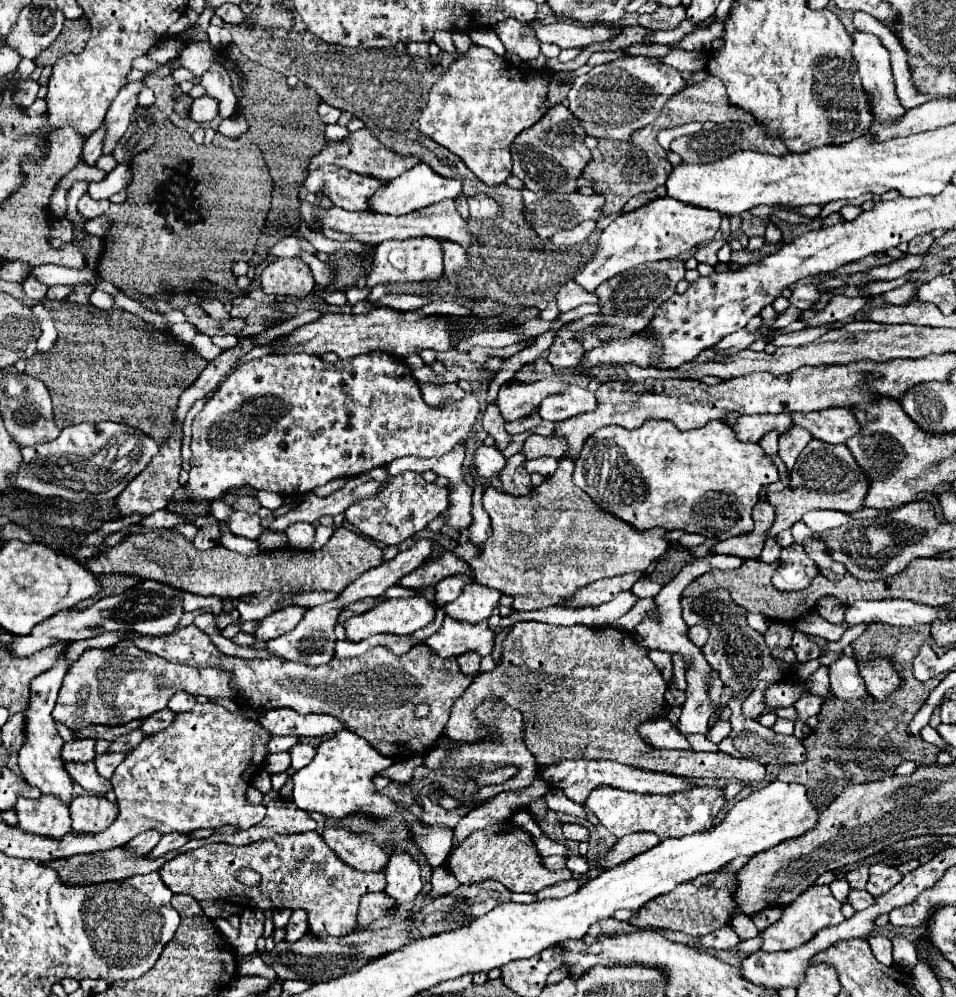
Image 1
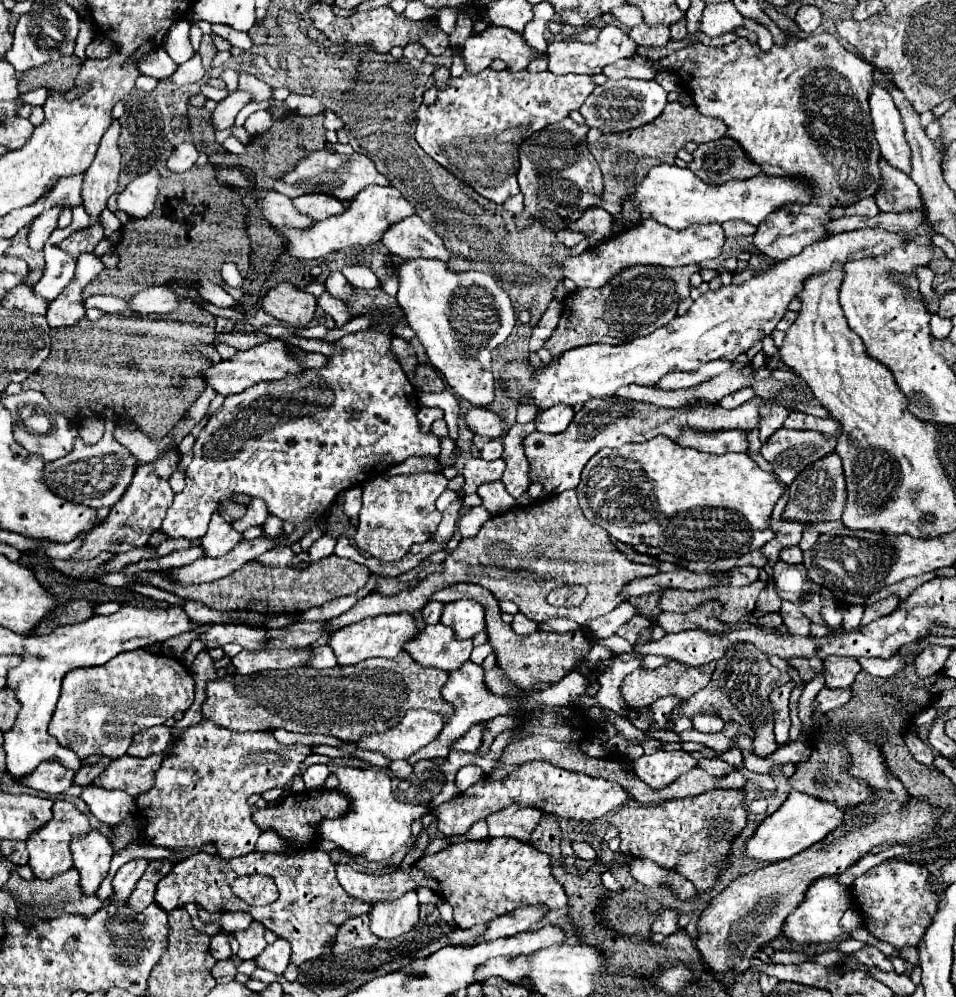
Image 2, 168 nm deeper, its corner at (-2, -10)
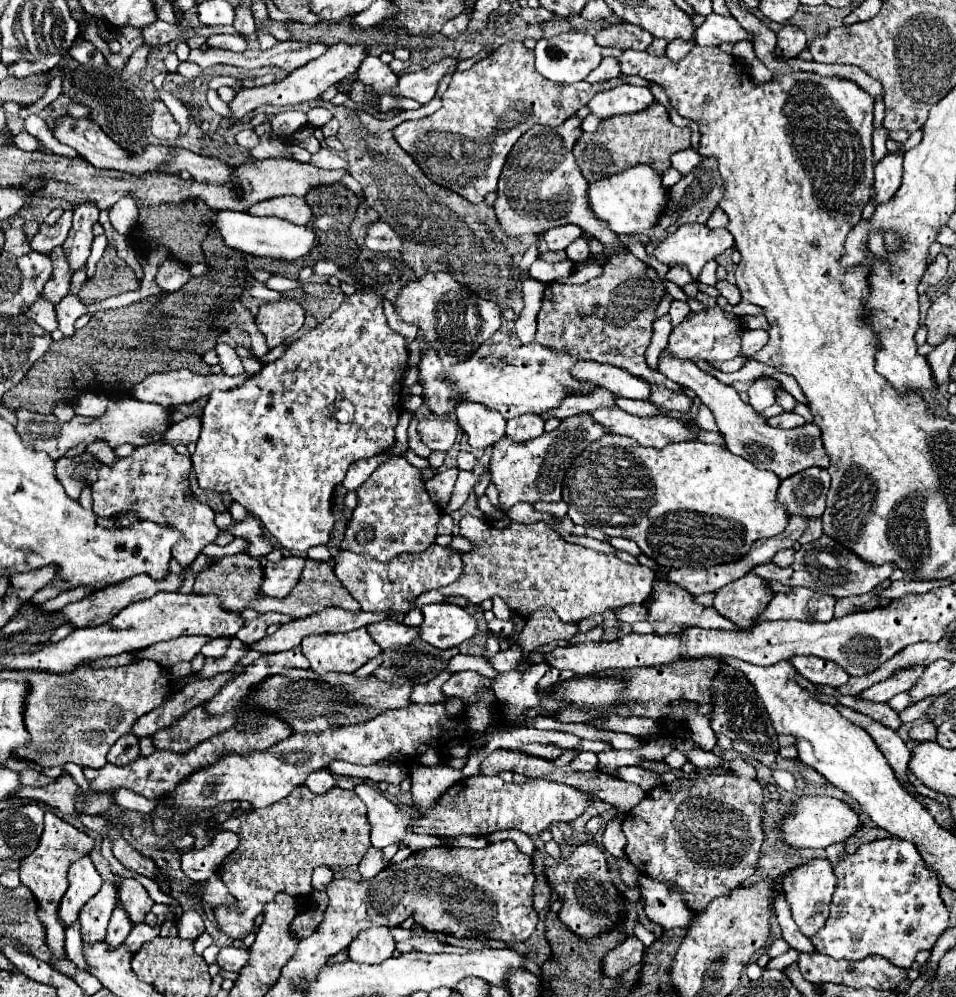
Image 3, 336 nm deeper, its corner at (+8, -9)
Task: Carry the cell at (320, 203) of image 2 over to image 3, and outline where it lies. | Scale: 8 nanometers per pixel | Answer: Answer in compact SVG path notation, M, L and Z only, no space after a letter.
M272 197L252 205L248 213L286 219L294 225L306 225L312 219L312 209L302 197Z

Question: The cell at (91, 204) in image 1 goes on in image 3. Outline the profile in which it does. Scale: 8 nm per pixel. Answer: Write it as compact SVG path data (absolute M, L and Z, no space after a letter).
M56 247L50 253L50 259L54 263L54 271L52 271L50 281L44 285L40 297L46 299L46 301L50 301L52 305L58 305L66 297L66 293L68 293L68 285L70 285L72 273L68 271L68 265L64 263L64 251L62 251L62 247Z

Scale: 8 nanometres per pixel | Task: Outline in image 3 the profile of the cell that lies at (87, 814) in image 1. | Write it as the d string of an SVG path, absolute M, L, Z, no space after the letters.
M84 855L80 861L76 861L70 867L68 879L70 879L70 887L58 909L64 927L70 927L72 923L78 921L84 903L88 903L102 887L102 877L98 875L88 855Z

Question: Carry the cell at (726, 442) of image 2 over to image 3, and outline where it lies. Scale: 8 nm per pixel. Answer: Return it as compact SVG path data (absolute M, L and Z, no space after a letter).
M600 407L588 413L594 423L602 425L608 433L632 437L644 447L664 447L666 443L696 439L696 429L688 429L684 421L666 415L638 417L618 407Z

